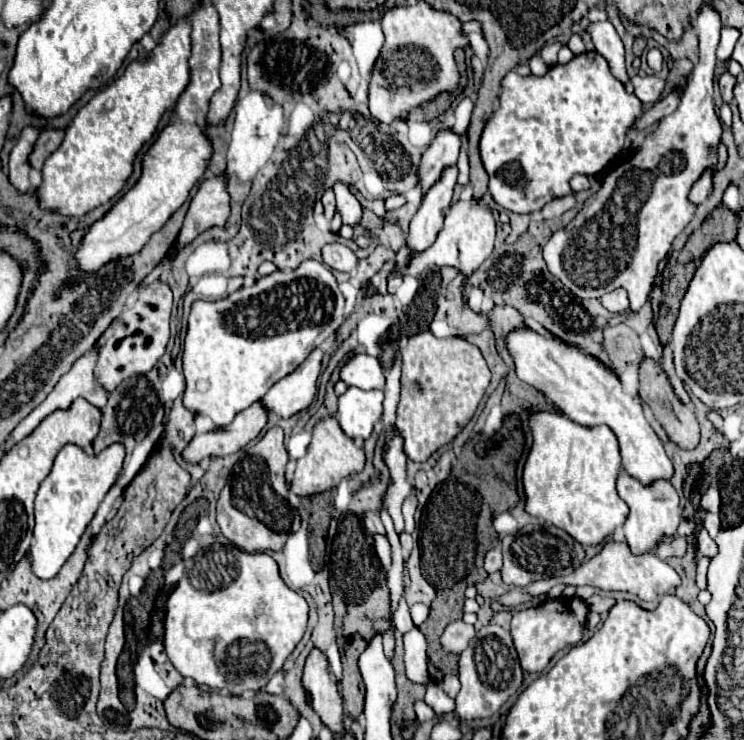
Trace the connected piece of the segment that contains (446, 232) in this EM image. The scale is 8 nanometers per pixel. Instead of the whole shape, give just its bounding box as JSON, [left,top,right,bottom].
[387,200,495,302]

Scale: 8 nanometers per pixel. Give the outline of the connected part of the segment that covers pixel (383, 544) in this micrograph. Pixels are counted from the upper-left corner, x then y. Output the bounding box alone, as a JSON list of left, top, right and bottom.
[375,534,391,564]

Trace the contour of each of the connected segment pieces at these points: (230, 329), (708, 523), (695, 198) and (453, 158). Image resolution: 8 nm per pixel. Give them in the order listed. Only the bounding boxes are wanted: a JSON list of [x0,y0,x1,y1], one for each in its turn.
[[183,262,345,426],[703,513,721,539],[689,168,713,204],[419,128,461,192]]

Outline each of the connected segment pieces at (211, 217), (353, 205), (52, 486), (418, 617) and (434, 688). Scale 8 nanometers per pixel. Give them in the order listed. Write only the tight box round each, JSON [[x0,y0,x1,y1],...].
[[177,174,231,248],[333,182,363,228],[29,444,125,580],[410,603,430,627],[424,684,455,714]]

